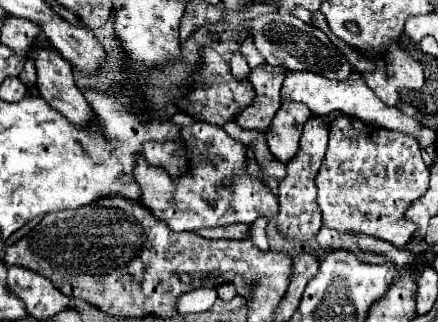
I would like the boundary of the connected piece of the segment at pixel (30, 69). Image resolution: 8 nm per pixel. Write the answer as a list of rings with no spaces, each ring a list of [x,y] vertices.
[[[26,60],[24,70],[20,72],[20,80],[22,80],[28,88],[34,88],[34,86],[36,86],[36,70],[34,70],[34,62],[32,62],[32,60]]]

